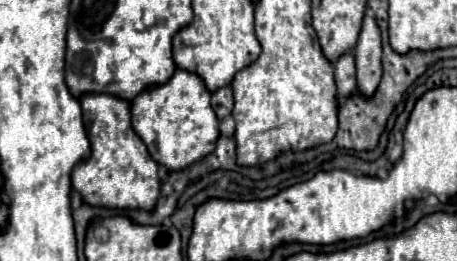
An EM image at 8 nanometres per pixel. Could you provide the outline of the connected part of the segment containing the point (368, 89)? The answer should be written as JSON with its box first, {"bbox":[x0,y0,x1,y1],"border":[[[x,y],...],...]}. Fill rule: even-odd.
{"bbox":[354,16,382,94],"border":[[[366,16],[358,44],[354,48],[356,70],[358,70],[358,92],[360,94],[374,94],[374,90],[378,90],[378,82],[382,78],[380,56],[382,56],[380,30],[376,26],[376,20]]]}

